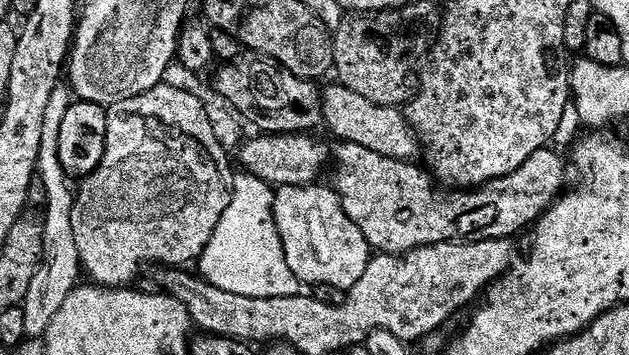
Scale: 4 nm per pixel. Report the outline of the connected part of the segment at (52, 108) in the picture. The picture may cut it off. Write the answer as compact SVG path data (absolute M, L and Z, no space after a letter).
M70 87L56 88L46 106L46 119L42 122L42 146L38 158L38 174L46 186L48 207L42 212L44 259L40 261L38 274L34 274L34 282L30 282L30 291L27 292L22 305L26 314L26 337L28 338L42 338L50 330L50 322L54 322L54 314L58 314L58 310L62 310L66 298L70 298L70 294L82 280L78 242L74 242L74 222L72 221L74 192L73 189L68 189L70 176L65 172L60 161L62 121L66 119L66 110L70 110L73 103L74 95Z

